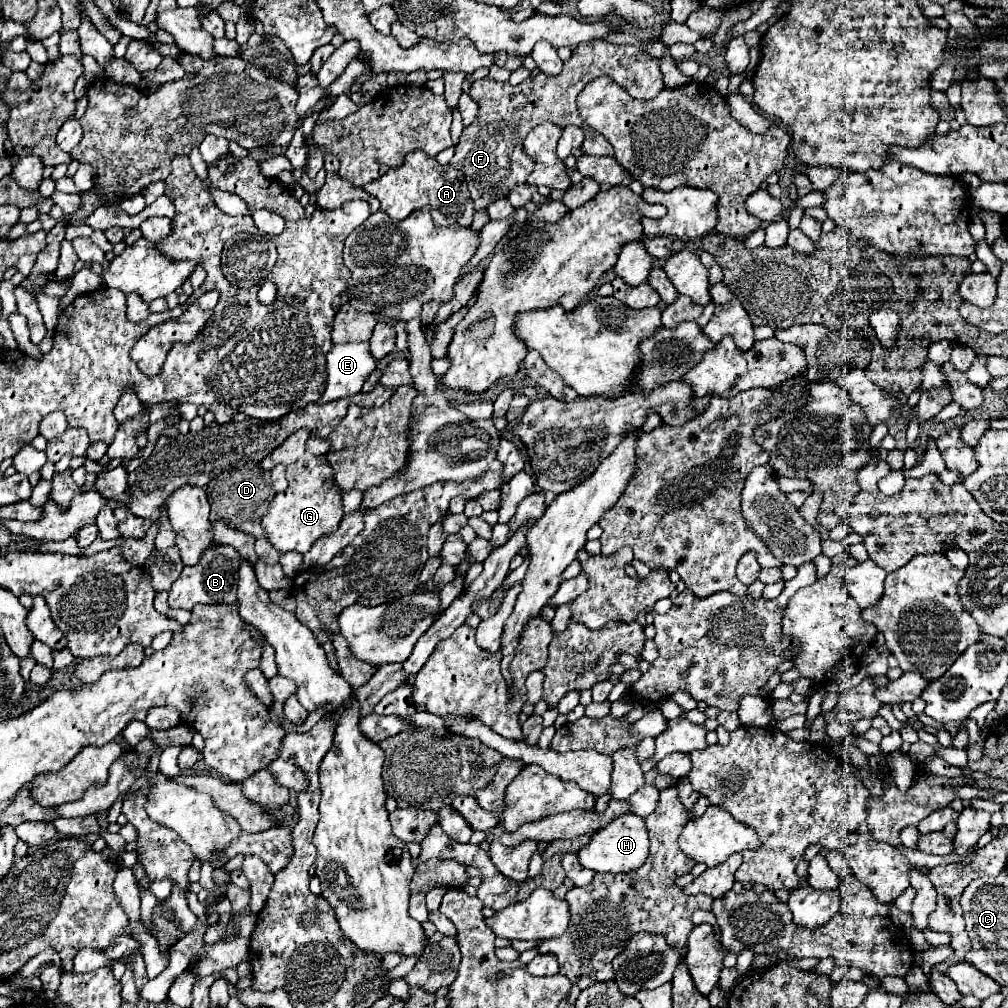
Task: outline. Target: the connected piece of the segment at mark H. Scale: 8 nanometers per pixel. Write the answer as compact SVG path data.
M625 813L615 817L609 825L599 829L589 845L585 845L577 857L579 863L591 871L607 871L607 873L631 873L643 865L649 853L649 839L647 839L647 827L645 821L633 813Z

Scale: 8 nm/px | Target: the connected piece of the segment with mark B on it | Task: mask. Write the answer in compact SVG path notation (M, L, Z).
M219 543L211 545L209 549L203 551L199 563L193 567L185 567L183 573L179 575L179 579L173 583L173 587L169 591L169 605L179 607L179 609L193 609L195 603L227 603L227 605L235 603L237 601L237 579L239 579L237 569L239 569L239 565L241 565L241 557L231 545L219 545Z

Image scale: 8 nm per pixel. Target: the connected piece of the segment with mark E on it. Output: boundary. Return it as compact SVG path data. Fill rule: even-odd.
M367 343L333 345L326 354L327 385L319 403L359 393L363 381L375 367L377 361L371 357Z

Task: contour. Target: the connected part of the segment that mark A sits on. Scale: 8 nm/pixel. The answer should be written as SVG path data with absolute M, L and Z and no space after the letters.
M411 151L399 169L387 171L377 181L367 183L363 189L381 201L381 211L385 211L393 221L401 221L409 213L423 207L431 209L435 225L449 225L459 229L469 227L473 221L473 201L469 197L463 175L451 165L439 165L423 151Z

